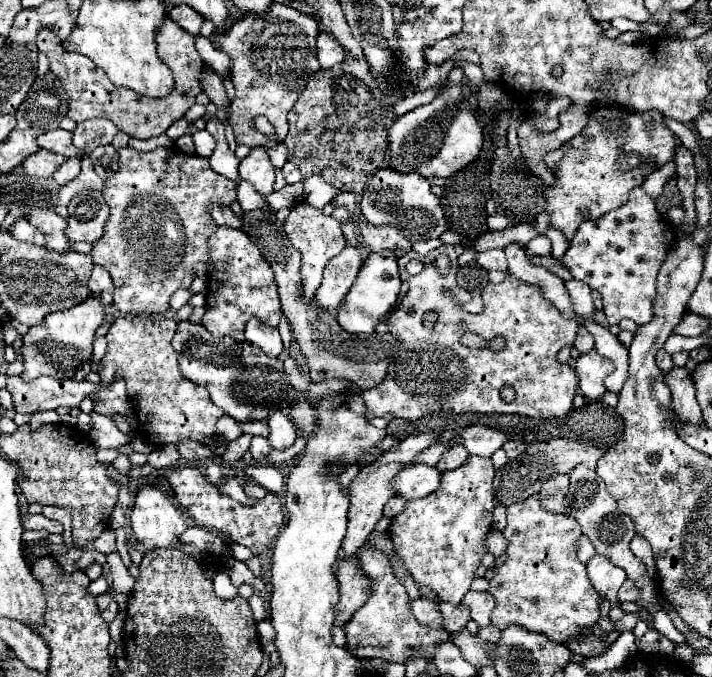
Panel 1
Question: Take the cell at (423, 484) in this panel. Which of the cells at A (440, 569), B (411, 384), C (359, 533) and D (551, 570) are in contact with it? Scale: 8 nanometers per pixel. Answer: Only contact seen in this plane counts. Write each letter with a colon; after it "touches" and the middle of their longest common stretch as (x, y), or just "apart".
A: touches (429, 493)
B: apart
C: touches (396, 476)
D: apart

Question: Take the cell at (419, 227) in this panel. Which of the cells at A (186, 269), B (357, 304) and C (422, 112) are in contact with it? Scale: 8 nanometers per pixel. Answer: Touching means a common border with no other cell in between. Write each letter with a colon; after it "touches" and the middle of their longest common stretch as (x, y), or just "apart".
A: apart
B: apart
C: touches (408, 172)

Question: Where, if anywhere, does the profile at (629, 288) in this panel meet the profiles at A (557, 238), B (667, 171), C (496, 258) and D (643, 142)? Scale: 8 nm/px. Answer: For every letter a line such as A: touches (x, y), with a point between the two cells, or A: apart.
A: touches (565, 251)
B: touches (647, 193)
C: apart
D: touches (606, 212)

